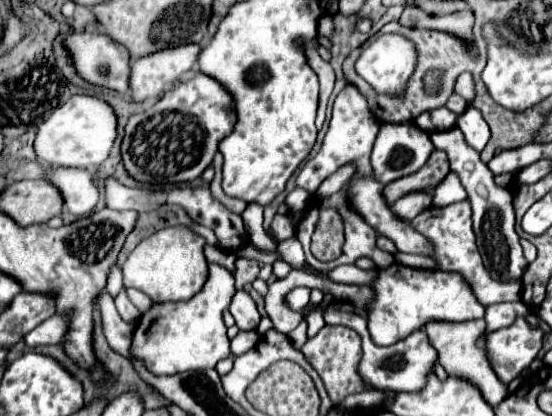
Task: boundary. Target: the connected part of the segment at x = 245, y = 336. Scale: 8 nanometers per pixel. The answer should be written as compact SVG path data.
M252 329L252 331L240 331L234 339L232 339L232 353L238 357L238 355L242 355L242 353L246 353L248 349L252 349L252 345L254 343L258 343L258 331L256 329Z

